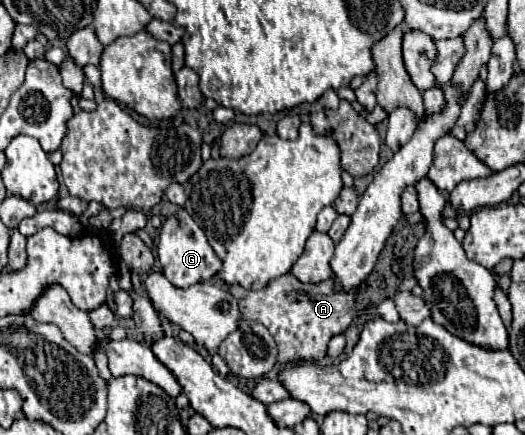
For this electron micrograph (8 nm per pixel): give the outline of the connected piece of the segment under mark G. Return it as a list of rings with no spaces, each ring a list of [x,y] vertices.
[[[182,208],[176,214],[168,216],[166,222],[160,228],[160,240],[158,240],[158,260],[162,268],[170,268],[170,282],[174,286],[192,286],[196,282],[206,282],[218,278],[222,270],[222,260],[214,252],[214,248],[208,244],[208,238],[204,230],[192,220],[192,216]]]

